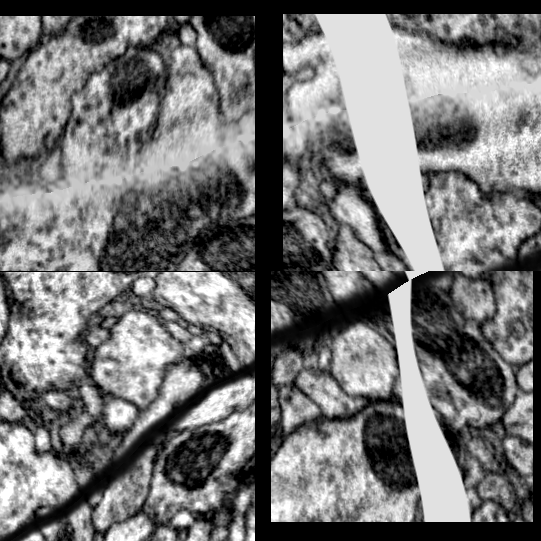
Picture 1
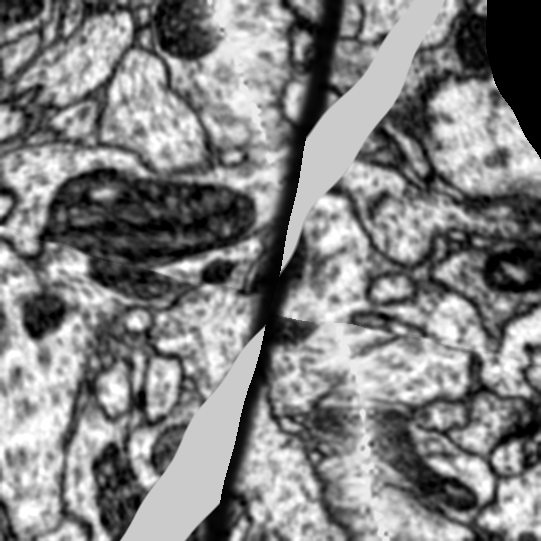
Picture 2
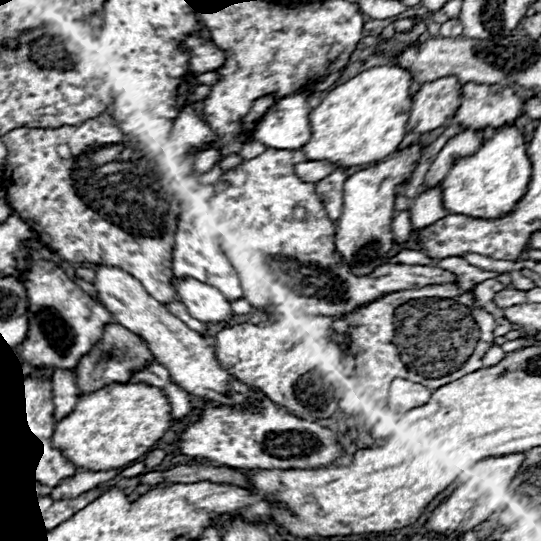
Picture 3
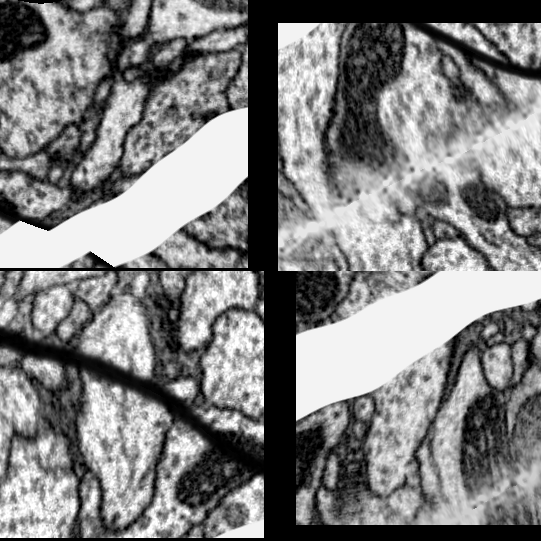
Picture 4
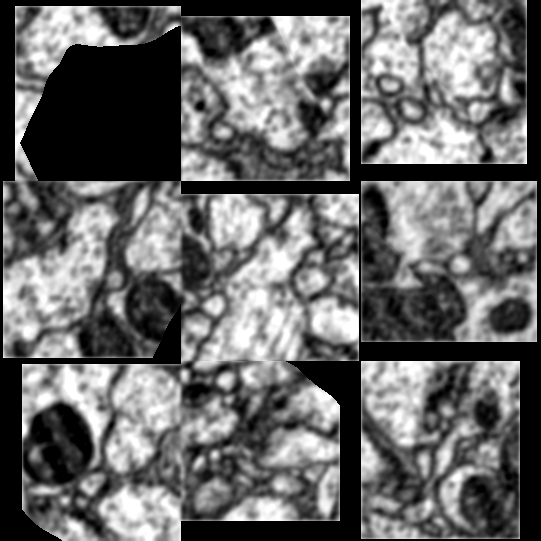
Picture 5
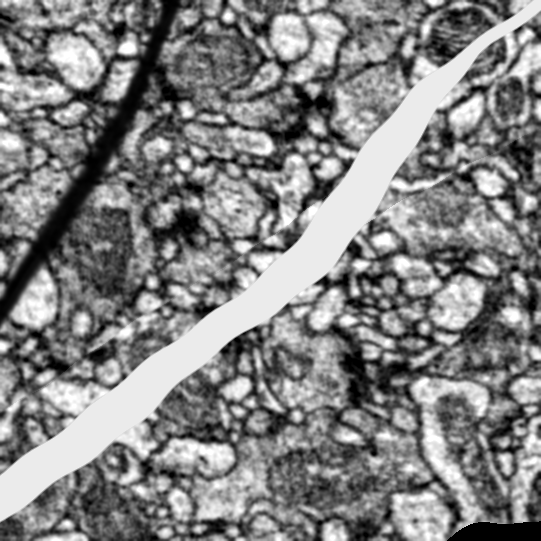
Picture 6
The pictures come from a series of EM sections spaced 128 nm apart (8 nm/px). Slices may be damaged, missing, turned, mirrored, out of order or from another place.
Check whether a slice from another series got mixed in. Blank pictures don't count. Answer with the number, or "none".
6

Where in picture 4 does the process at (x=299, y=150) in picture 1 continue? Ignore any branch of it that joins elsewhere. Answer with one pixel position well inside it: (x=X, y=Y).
(x=69, y=141)

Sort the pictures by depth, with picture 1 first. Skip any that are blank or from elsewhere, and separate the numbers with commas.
1, 5, 2, 4, 3

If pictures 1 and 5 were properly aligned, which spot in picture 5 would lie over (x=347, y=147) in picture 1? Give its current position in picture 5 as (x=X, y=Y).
(x=412, y=467)

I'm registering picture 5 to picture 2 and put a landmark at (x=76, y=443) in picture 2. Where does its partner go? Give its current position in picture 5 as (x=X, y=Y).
(x=40, y=238)

